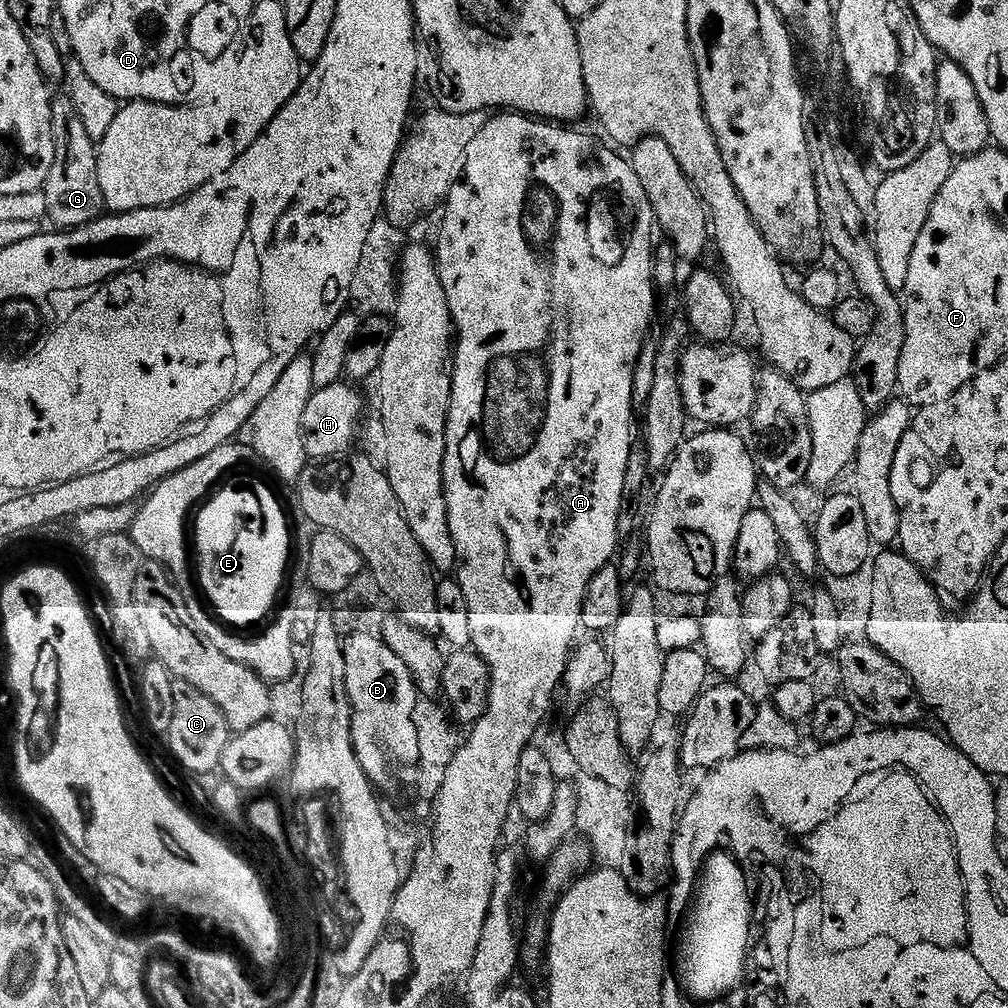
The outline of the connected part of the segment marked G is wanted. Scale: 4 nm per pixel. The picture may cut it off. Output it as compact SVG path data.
M68 94L57 95L52 102L52 133L56 139L54 166L43 186L46 200L47 219L53 220L60 230L86 228L105 215L102 186L98 182L97 141L92 140L82 124L79 111L75 109L72 97Z

